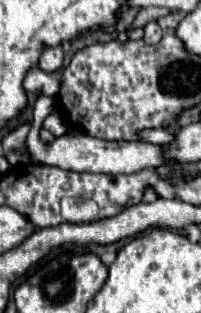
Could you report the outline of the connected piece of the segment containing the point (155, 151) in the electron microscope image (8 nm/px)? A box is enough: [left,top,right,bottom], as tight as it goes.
[27,95,169,174]

